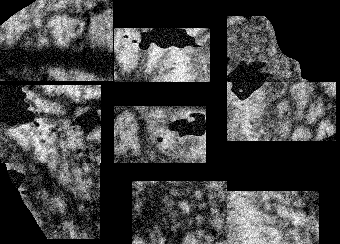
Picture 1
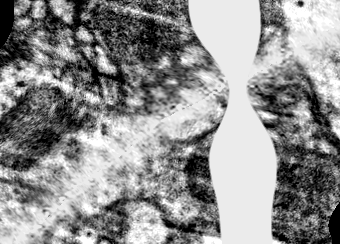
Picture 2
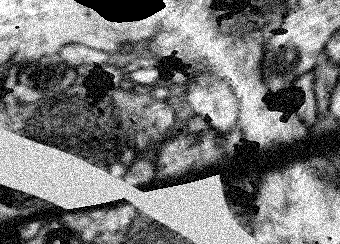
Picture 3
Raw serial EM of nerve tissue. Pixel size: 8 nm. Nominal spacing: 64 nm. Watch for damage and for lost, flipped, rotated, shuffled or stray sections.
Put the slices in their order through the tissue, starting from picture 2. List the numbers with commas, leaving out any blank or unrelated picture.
2, 3, 1

